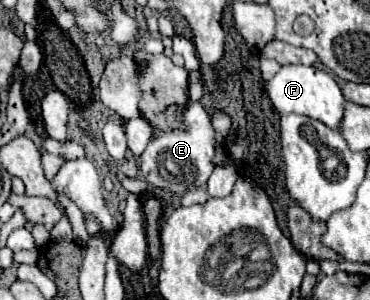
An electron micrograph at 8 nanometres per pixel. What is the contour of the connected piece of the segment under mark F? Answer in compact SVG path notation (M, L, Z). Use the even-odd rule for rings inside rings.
M284 65L268 83L266 83L266 93L274 105L274 109L278 113L300 113L300 115L308 115L312 119L322 121L324 125L338 129L338 121L342 119L342 103L344 103L344 95L340 91L340 85L336 83L336 79L324 71L318 69L314 65Z

